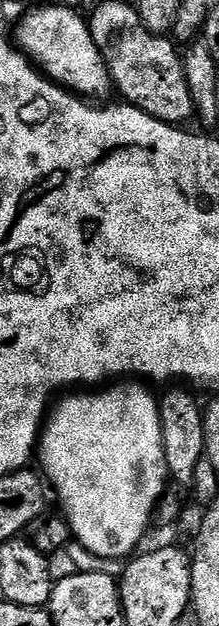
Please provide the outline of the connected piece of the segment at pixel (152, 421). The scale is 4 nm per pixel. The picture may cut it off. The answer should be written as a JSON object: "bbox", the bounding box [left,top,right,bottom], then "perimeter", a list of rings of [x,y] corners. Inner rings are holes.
{"bbox":[41,383,169,558],"perimeter":[[[115,383],[98,391],[72,392],[67,395],[72,397],[64,396],[64,401],[50,410],[41,429],[42,468],[54,496],[55,493],[59,496],[58,508],[67,518],[72,538],[80,541],[86,552],[98,557],[130,558],[140,548],[138,545],[142,543],[147,528],[153,525],[159,500],[169,489],[159,402],[156,394],[151,394],[146,388],[150,389],[143,383]]]}

